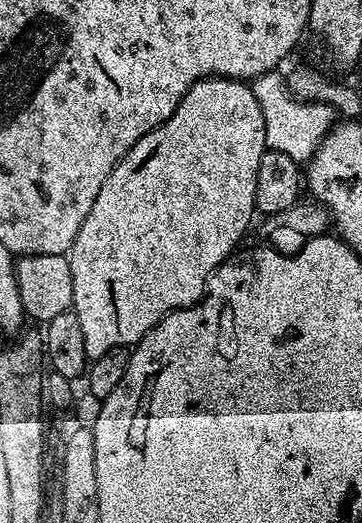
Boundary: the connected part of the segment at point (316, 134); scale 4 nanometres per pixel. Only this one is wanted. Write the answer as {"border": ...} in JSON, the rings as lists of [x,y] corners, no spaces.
{"border":[[[279,70],[258,76],[251,84],[251,89],[257,98],[257,106],[261,106],[261,114],[265,114],[265,138],[268,148],[281,150],[281,154],[289,154],[289,158],[293,158],[301,166],[306,165],[319,149],[323,137],[335,127],[335,109],[328,104],[298,100],[288,90],[284,73]]]}

